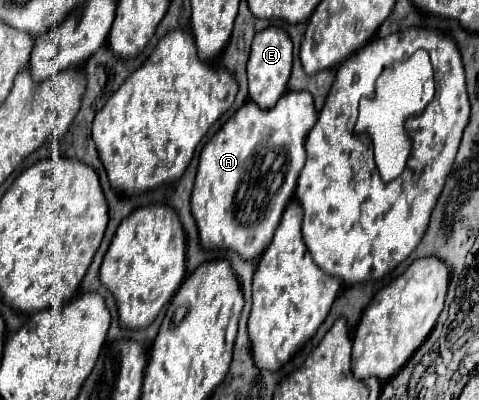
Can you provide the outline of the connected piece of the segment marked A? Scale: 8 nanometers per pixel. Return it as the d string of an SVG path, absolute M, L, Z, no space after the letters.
M285 92L271 110L261 110L251 100L245 102L203 146L191 194L191 210L203 250L227 248L243 260L255 260L265 252L287 204L293 200L297 176L307 158L305 138L315 122L313 96L309 92Z

